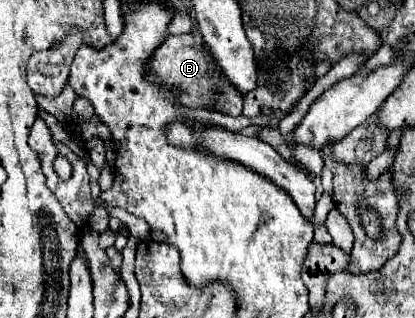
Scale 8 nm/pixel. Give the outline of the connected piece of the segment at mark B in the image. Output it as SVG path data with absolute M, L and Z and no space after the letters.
M180 34L180 36L166 38L164 44L160 44L148 58L144 78L158 88L166 88L166 90L174 92L182 106L206 108L206 104L212 104L212 90L218 90L218 92L222 92L218 96L218 100L214 102L214 106L218 110L222 110L230 116L238 116L242 112L242 96L234 90L234 86L230 82L226 82L222 78L222 74L218 74L214 60L208 54L206 44L200 34L196 34L196 36Z

